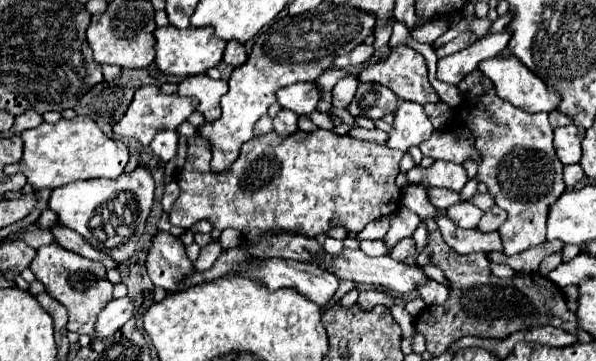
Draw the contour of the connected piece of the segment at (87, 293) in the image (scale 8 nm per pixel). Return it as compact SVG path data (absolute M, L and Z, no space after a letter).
M45 245L37 249L37 257L31 261L29 269L35 273L37 281L41 281L51 297L55 297L65 309L69 311L69 323L67 329L75 331L79 335L91 335L95 333L95 317L97 313L111 301L113 285L105 277L105 267L97 261L83 259L77 253L71 253L63 249L61 245Z

